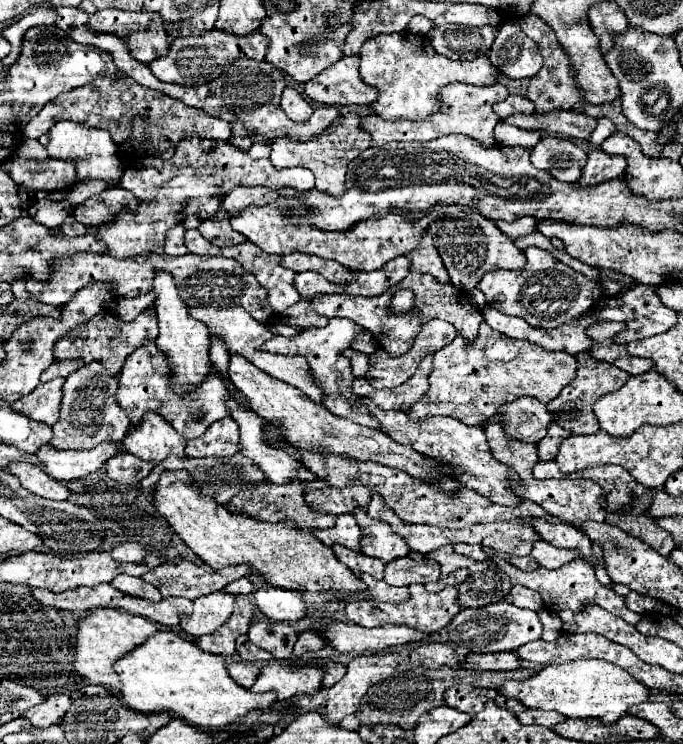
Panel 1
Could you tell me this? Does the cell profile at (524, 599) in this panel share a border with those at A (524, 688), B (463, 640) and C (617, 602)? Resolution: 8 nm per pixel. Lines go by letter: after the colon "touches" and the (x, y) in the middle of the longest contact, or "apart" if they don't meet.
A: apart
B: touches (520, 607)
C: touches (532, 590)

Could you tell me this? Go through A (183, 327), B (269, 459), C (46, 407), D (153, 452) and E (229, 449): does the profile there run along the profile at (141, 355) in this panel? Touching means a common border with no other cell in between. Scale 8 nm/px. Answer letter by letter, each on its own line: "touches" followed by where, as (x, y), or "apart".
A: touches (171, 372)
B: touches (228, 406)
C: apart
D: touches (164, 418)
E: touches (208, 428)

